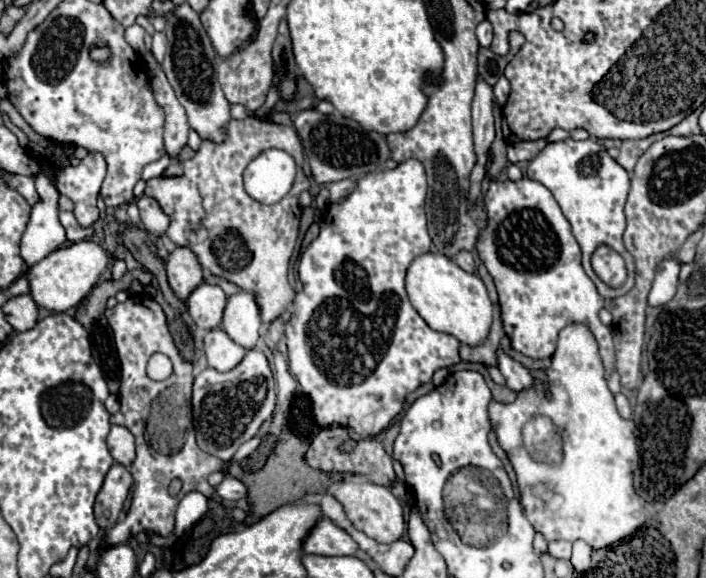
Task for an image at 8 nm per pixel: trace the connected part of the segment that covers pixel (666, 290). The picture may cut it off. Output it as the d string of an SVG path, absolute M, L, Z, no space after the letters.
M665 257L655 271L655 281L649 293L649 305L657 307L657 305L665 305L667 301L673 299L677 285L679 285L679 271L681 271L681 263L677 261L677 257Z

